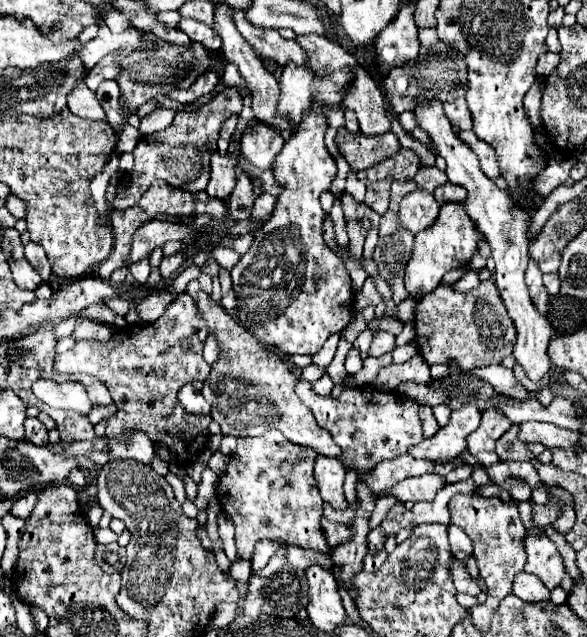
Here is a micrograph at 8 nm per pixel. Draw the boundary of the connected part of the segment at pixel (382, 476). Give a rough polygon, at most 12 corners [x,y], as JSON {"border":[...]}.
{"border":[[410,454],[380,462],[362,478],[382,494],[404,478],[432,474],[434,462]]}

